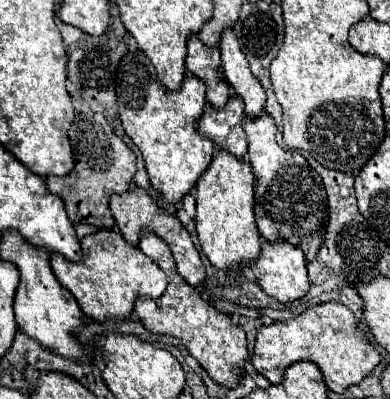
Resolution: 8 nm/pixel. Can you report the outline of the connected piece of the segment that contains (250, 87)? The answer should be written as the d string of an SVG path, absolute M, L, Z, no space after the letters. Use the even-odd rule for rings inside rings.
M225 29L225 33L221 33L219 51L221 51L223 75L229 81L229 85L235 89L235 93L243 99L245 115L259 117L265 105L265 91L261 83L253 77L233 29Z

